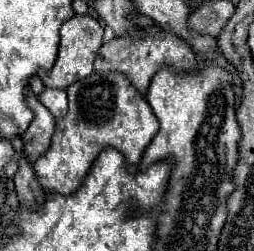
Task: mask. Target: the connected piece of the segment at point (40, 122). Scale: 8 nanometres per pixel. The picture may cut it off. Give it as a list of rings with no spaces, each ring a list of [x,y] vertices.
[[[27,90],[27,104],[35,112],[35,120],[29,124],[27,132],[23,134],[23,152],[27,154],[29,164],[35,164],[35,160],[49,148],[51,138],[55,134],[55,118],[51,112],[33,96],[31,90]]]

